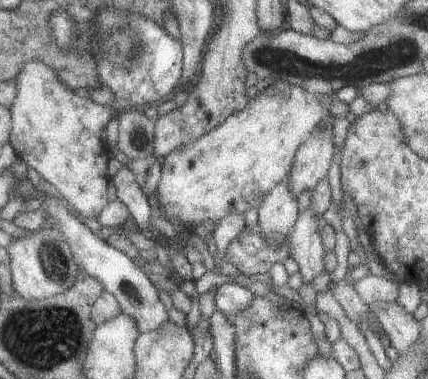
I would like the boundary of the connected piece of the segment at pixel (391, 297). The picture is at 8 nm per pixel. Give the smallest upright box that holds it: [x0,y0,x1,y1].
[353,274,400,304]

